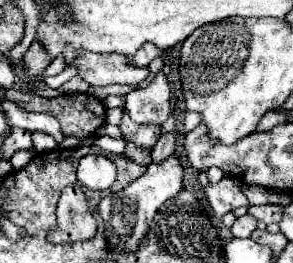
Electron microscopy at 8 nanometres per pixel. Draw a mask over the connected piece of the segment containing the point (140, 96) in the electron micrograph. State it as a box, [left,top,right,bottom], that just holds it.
[124,72,170,124]

